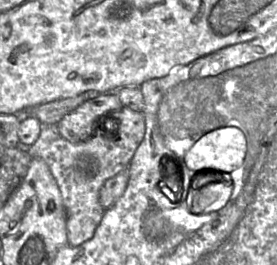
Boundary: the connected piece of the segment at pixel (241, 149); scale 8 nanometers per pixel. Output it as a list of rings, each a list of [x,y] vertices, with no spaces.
[[[223,127],[202,136],[185,154],[183,166],[194,172],[216,170],[229,173],[244,161],[246,155],[246,139],[243,132],[236,127]]]

